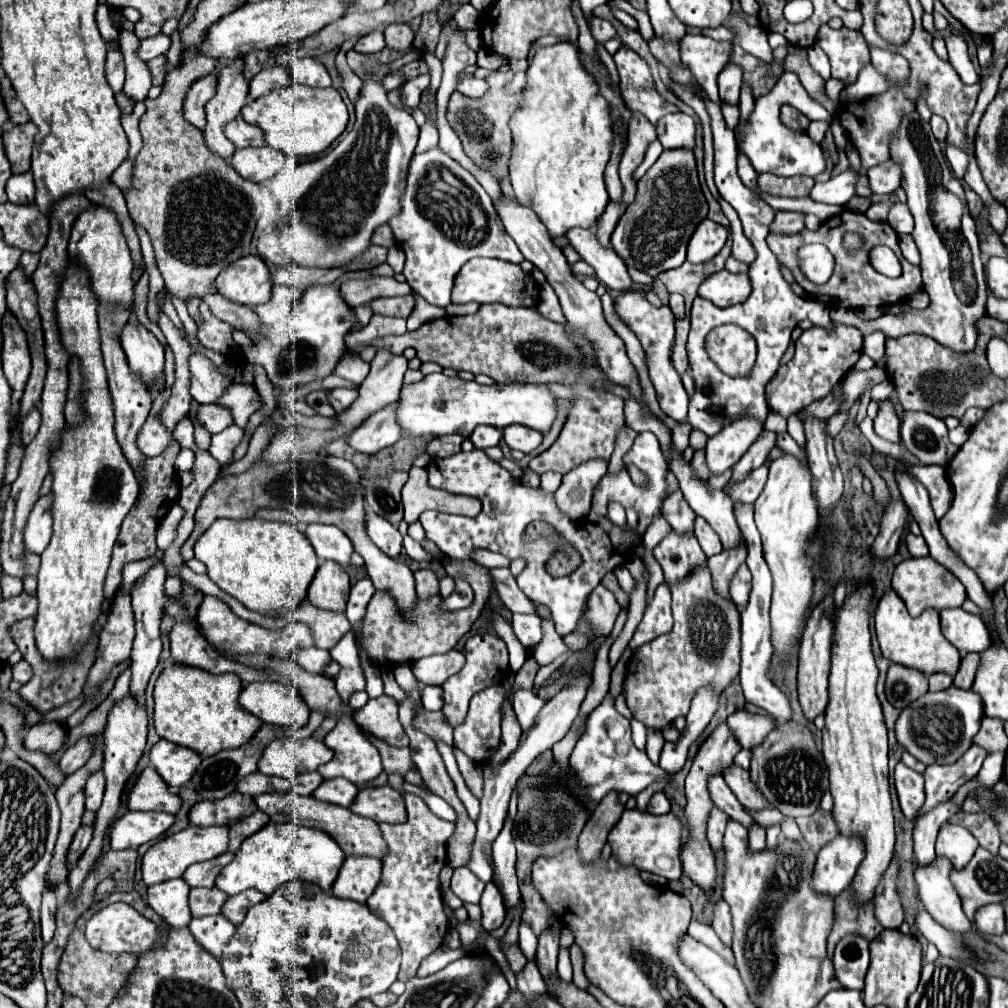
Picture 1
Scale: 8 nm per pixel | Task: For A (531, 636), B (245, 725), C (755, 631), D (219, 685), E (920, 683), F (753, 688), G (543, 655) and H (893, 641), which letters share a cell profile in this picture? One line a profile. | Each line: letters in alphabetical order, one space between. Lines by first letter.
A
B D
C F
E
G
H

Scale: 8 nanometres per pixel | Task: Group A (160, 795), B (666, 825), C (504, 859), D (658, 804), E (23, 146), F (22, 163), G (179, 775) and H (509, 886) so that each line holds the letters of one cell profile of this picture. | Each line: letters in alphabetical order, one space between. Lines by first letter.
A
B
C H
D
E F
G

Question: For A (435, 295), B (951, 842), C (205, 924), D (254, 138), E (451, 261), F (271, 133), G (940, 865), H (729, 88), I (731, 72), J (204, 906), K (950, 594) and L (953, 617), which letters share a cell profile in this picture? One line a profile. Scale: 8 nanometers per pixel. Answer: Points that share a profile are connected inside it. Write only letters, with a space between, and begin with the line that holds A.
A E
B
C
D
F
G
H I
J
K
L

